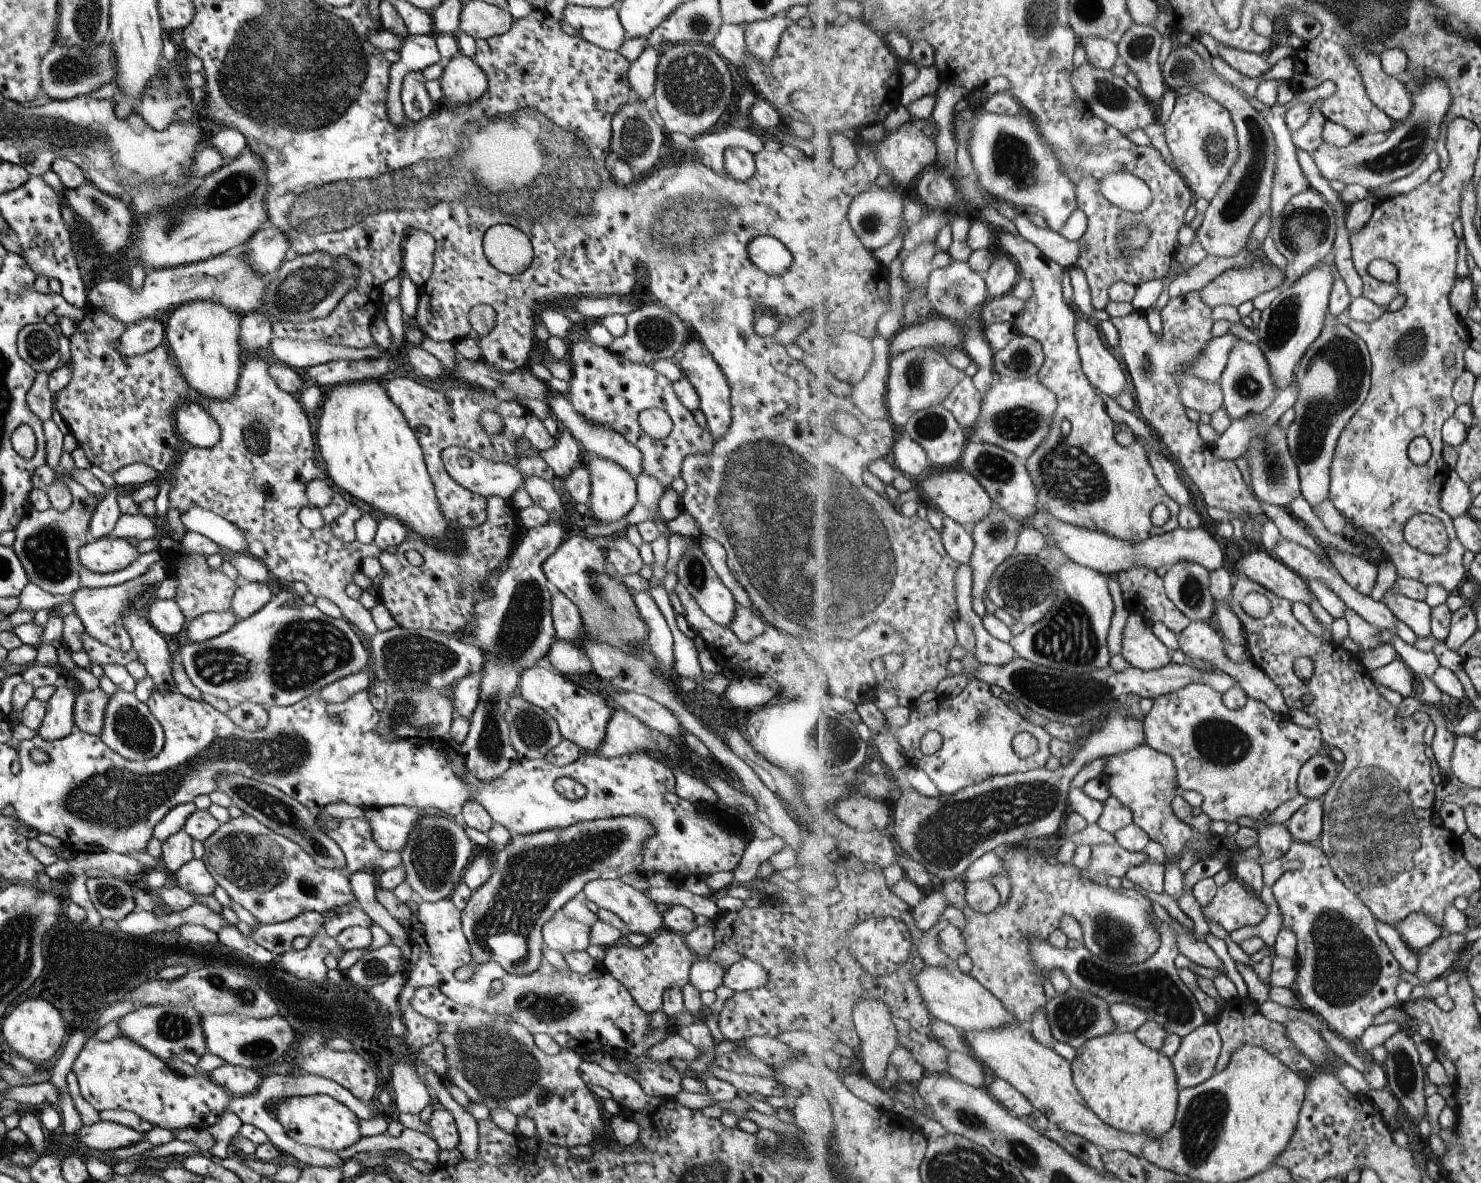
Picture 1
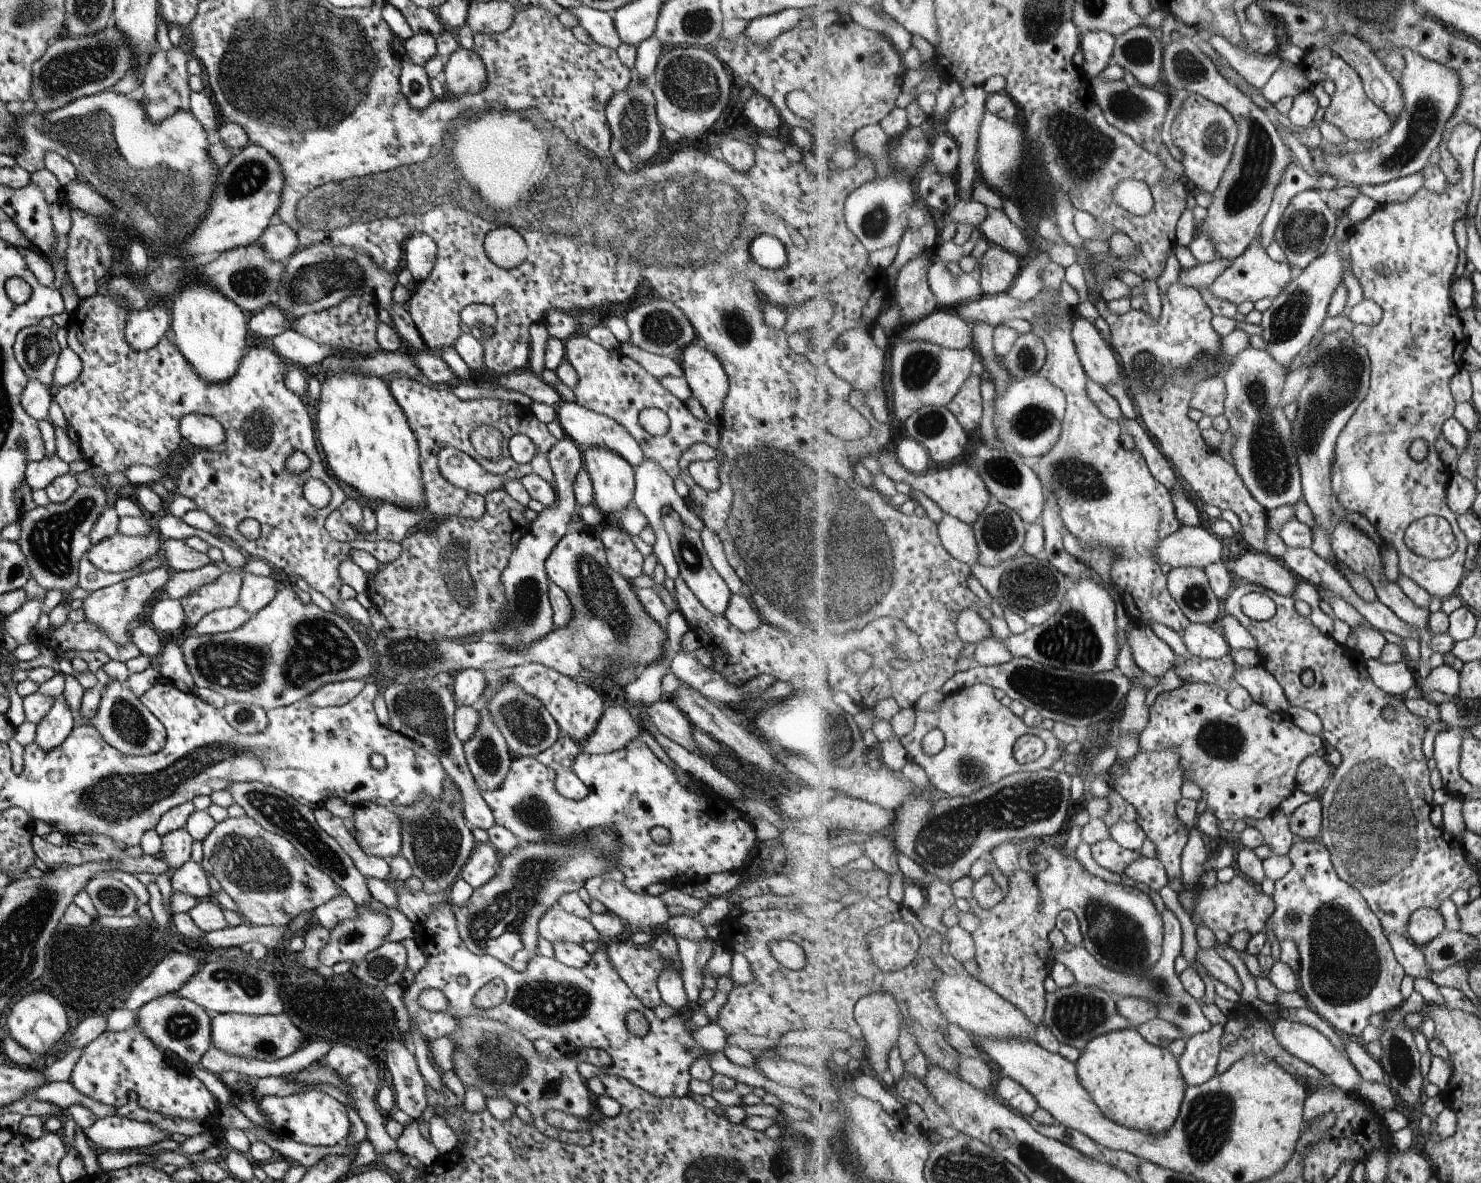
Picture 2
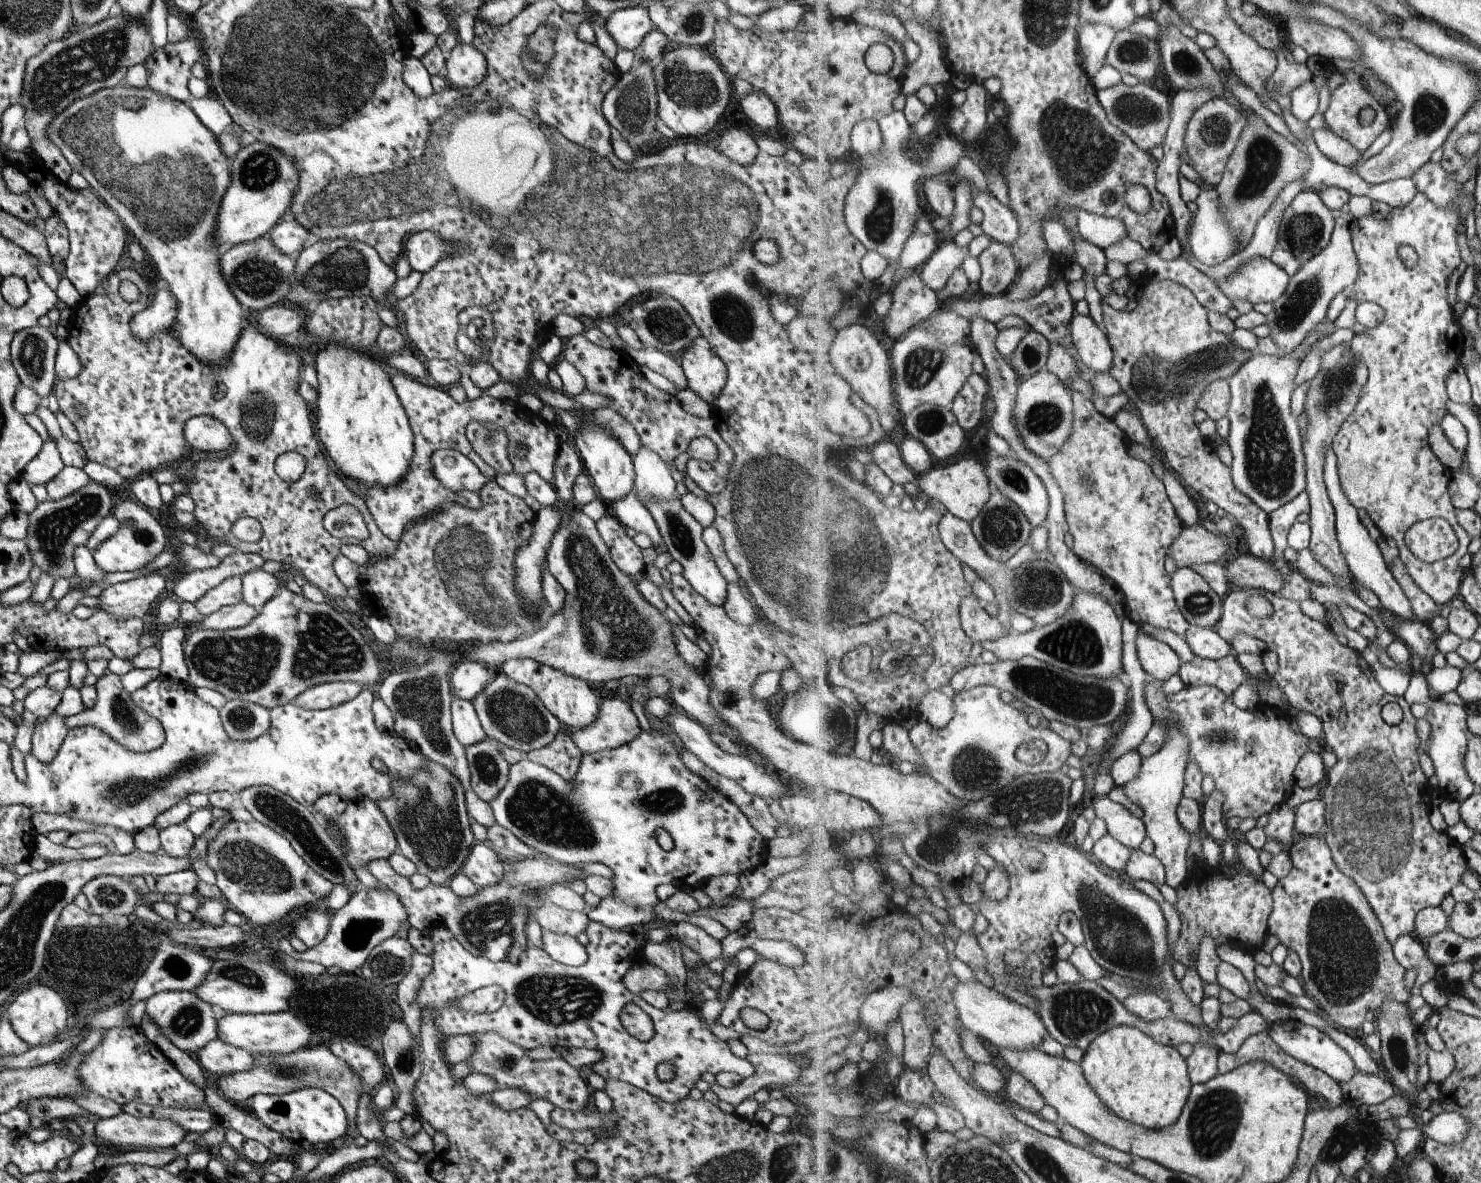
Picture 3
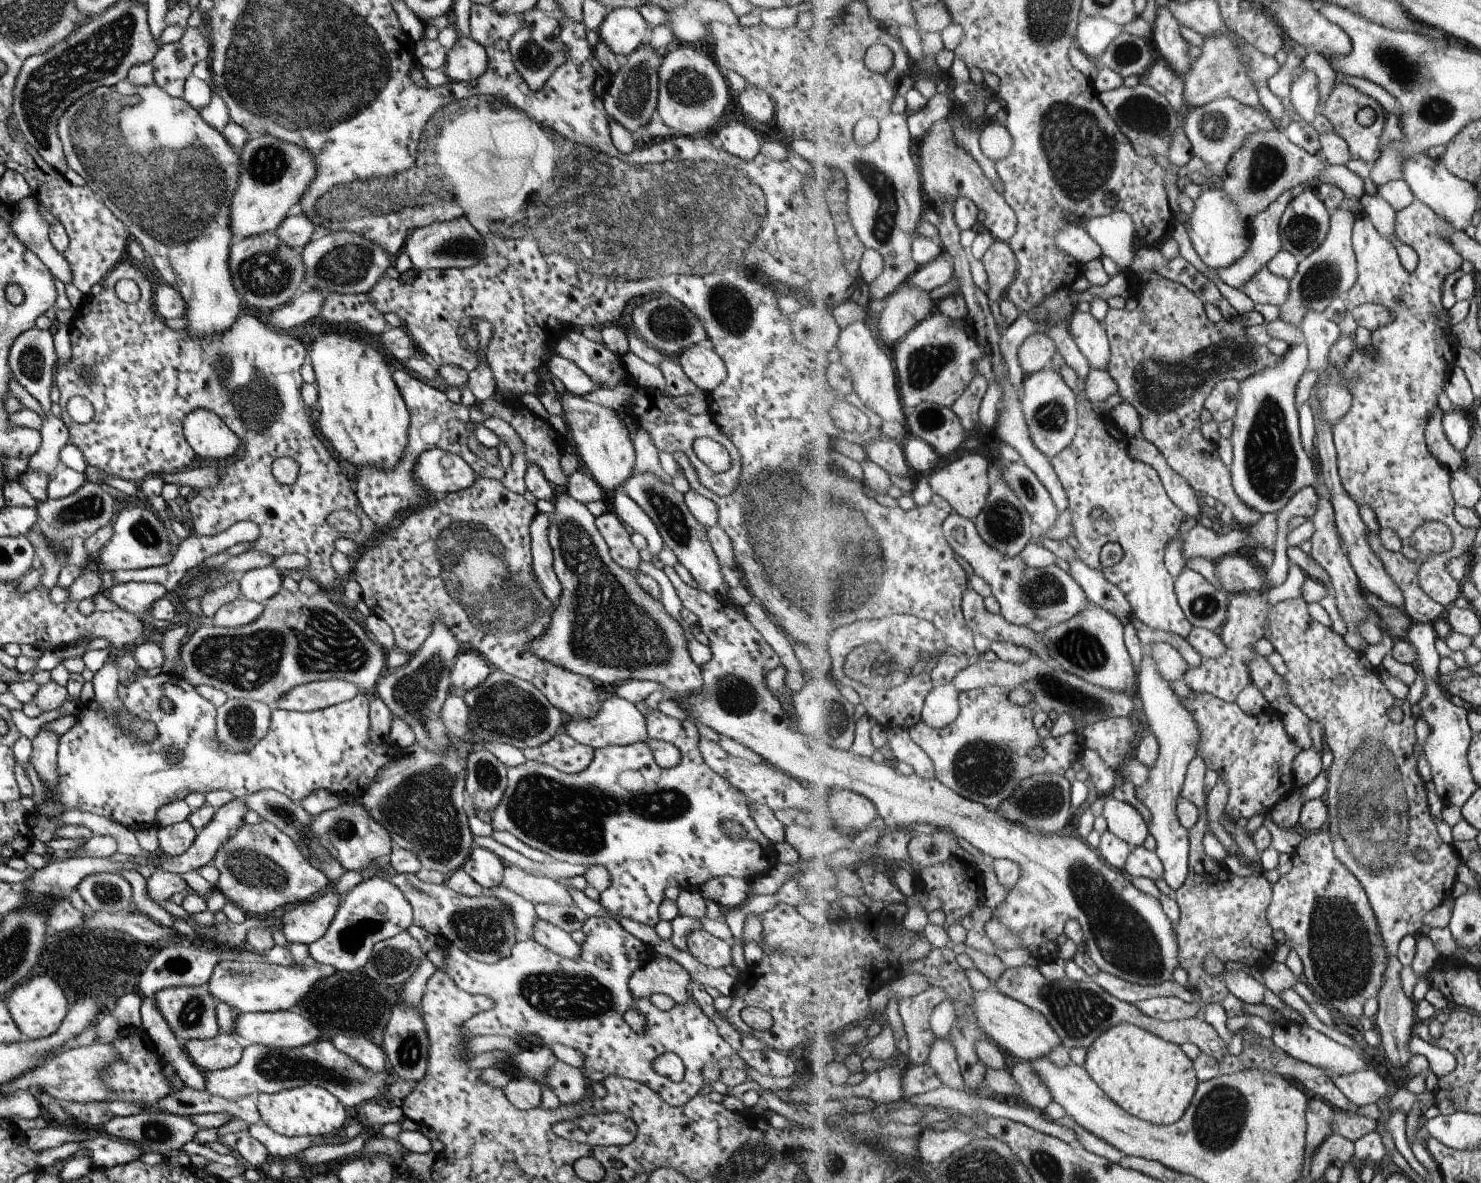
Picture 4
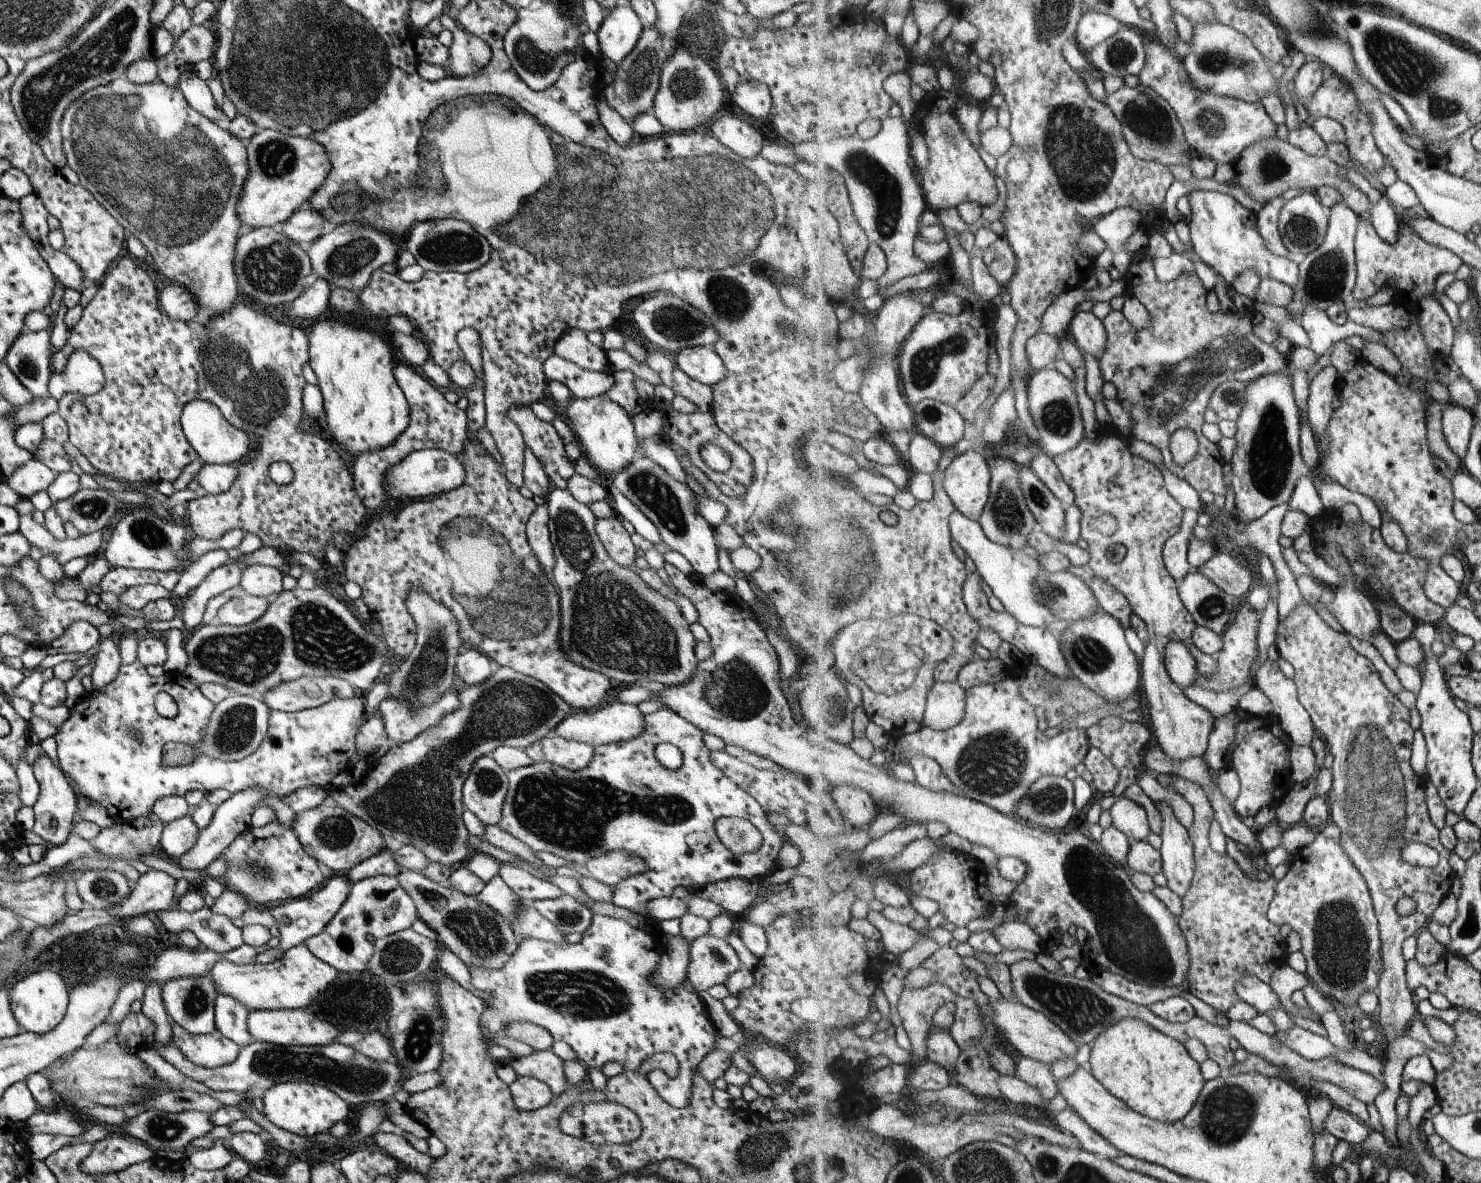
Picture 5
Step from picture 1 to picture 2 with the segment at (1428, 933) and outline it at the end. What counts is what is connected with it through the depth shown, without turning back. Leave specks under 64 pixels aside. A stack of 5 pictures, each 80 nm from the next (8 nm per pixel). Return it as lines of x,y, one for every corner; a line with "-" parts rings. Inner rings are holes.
1423,907
1414,912
1405,935
1419,946
1427,946
1445,930
1446,920
1440,909

